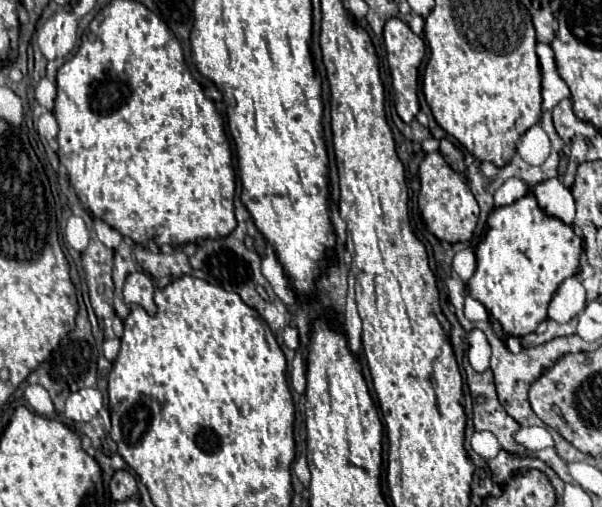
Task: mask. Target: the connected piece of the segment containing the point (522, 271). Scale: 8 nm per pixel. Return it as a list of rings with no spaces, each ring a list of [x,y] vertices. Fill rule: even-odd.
[[[527,194],[505,208],[495,208],[487,218],[487,228],[489,230],[485,232],[483,244],[479,244],[475,250],[477,268],[467,282],[467,292],[487,308],[489,316],[501,324],[505,334],[517,338],[531,334],[547,318],[547,306],[559,284],[575,276],[581,258],[581,238],[573,232],[571,226],[547,216],[539,208],[533,194]]]

